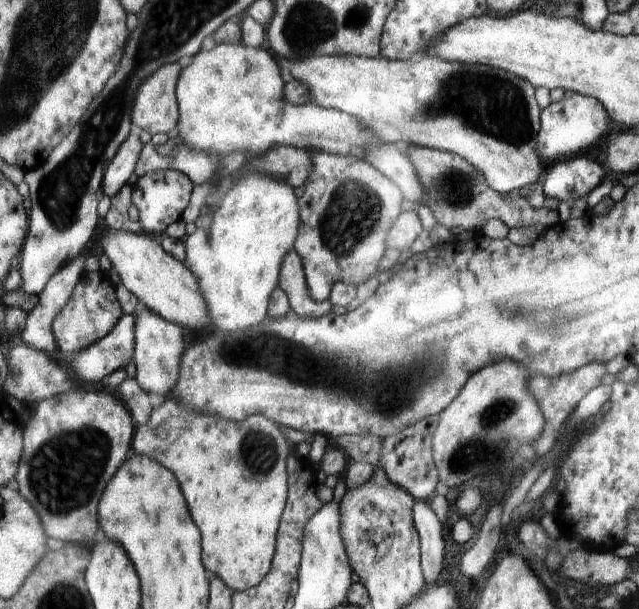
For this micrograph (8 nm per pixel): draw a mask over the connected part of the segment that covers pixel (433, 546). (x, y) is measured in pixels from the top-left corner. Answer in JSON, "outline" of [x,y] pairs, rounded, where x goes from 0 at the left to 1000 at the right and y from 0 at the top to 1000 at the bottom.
{"outline":[[[649,821],[645,846],[659,880],[659,926],[664,929],[665,951],[678,964],[690,946],[696,920],[693,864],[671,831],[671,823]]]}

